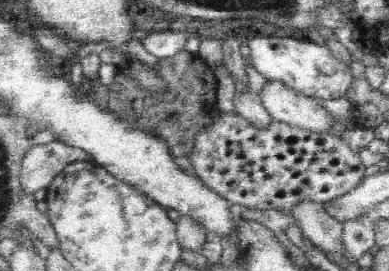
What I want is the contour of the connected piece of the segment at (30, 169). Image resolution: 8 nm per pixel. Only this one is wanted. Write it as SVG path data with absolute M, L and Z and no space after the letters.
M60 140L32 147L21 165L21 186L26 195L48 189L56 176L72 162L94 163L94 156L82 148L69 146Z

